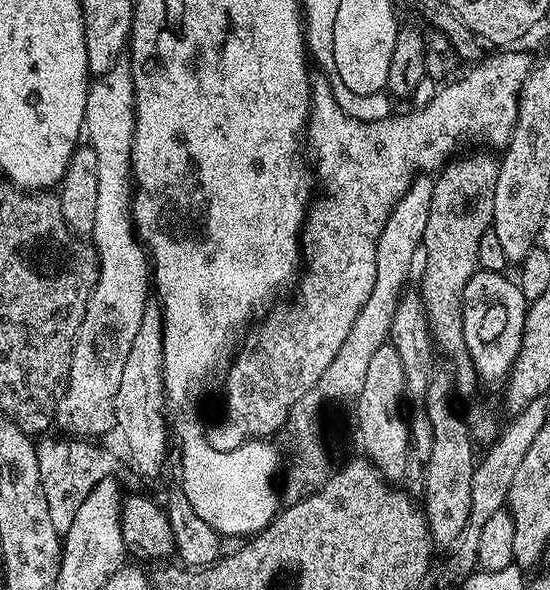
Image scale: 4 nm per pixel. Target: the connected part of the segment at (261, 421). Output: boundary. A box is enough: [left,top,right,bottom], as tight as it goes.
[223,50,533,446]

